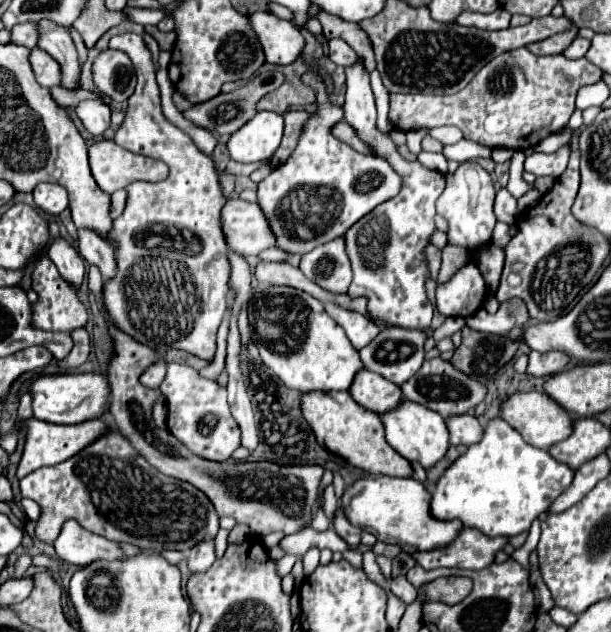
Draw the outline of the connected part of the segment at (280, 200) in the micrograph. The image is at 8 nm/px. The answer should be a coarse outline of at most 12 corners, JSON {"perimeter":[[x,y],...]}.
{"perimeter":[[321,77],[287,162],[257,184],[277,248],[341,238],[399,194],[387,160],[331,134]]}

